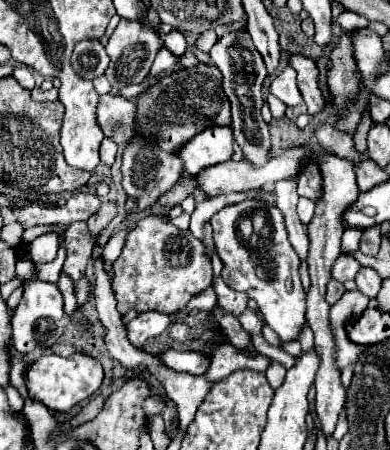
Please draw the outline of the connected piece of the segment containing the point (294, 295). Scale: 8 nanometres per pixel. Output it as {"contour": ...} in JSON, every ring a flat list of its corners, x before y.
{"contour":[[245,200,245,202,235,204,235,206,225,206,221,212,217,212,217,214,213,216,213,220,211,220,211,226,213,226,213,242,215,242,215,248,217,248,217,254,219,254,219,258,221,258,221,262,223,262,223,270,221,270,221,278,223,278,223,282,225,282,231,290,245,292,249,298,253,298,253,300,257,302,257,308,259,308,259,312,263,314,265,324,277,332,279,342,281,342,281,346,283,346,283,344,287,344,287,342,295,342,295,340,299,340,299,334,301,334,301,330,303,330,303,326,305,326,305,322,307,322,307,320,305,320,305,290,303,290,301,280,299,280,299,256,295,256,295,250,291,248,291,242,289,242,289,238,287,238,287,230,285,230,283,214,281,214,281,212,279,212,279,216,277,216,277,214,269,214,269,220,273,220,275,224,267,224,265,230,263,230,263,234,255,234,253,240,245,240,245,238,241,236,241,230,239,230,239,226,237,226,237,222,241,220,243,214,247,214,247,212,255,212,255,210,267,210,267,212,271,212,271,210,267,208,267,204,261,202,261,200]]}

